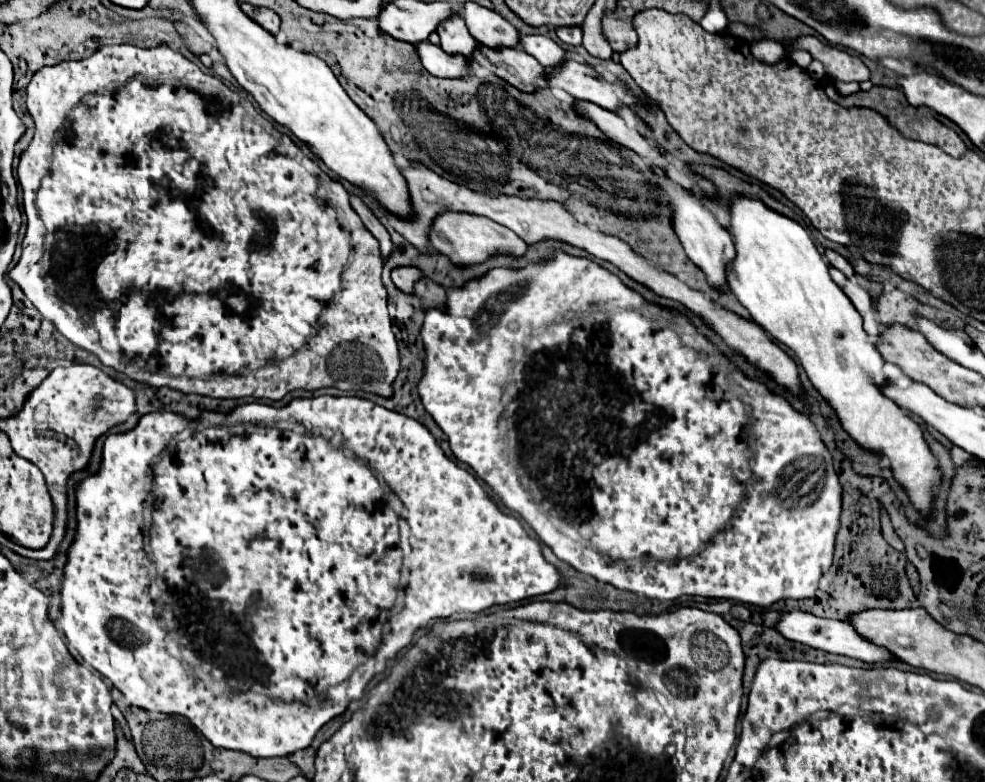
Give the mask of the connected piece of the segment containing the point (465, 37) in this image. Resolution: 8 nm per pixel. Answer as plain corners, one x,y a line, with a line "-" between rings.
453,15
441,27
437,27
437,33
441,37
439,47
449,55
463,55
467,63
473,61
473,51
479,47
479,41
469,35
469,29
465,27
465,21
459,15

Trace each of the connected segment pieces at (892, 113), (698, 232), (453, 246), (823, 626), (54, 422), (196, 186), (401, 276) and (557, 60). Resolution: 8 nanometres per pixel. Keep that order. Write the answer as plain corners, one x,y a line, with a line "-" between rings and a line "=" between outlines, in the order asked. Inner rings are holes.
825,83
825,93
829,95
829,99
833,99
837,105
845,107
845,109
851,109
851,107
867,107
867,109
873,109
877,111
879,115
883,115
889,125
893,125
905,139
913,139
913,141
925,141
929,145
935,145
935,147
941,147
945,153
949,153
951,157
961,157
967,147
965,143
961,141
961,137
951,129
951,127
945,127
943,123
939,123
933,115
933,111
929,107
911,107
905,99
905,95
897,89
889,89
889,87
873,87
871,91
863,93
855,93
855,95
841,95
833,83
=
655,169
655,181
661,187
661,191
667,193
667,197
671,201
673,227
675,227
675,233
679,235
679,239
681,239
681,245
683,245
687,257
705,273
705,279
713,289
717,289
721,293
729,291
729,285
725,283
725,263
727,263
729,257
735,255
731,235
717,223
717,219
703,207
703,203
693,193
685,191
677,183
673,183
663,171
=
443,213
435,219
431,229
431,243
433,247
451,259
451,263
459,267
473,267
489,261
495,255
513,255
517,259
525,257
527,245
523,239
519,239
513,231
507,227
479,215
467,215
467,213
=
799,609
793,611
785,611
781,613
779,621
775,623
775,629
785,635
785,639
789,641
797,641
803,645
809,645
813,649
819,651
827,651
827,653
837,653
837,655
847,655
853,659
861,659
865,663
881,663
881,661
889,661
893,659
889,655
889,651
885,651
883,647
873,647
873,643
861,639
853,627
849,627
847,621
835,621
835,619
823,619
823,617
815,617
811,613
803,613
=
71,365
71,367
57,367
52,371
41,383
41,387
37,387
27,397
23,411
15,417
23,415
23,419
31,421
31,427
41,435
47,433
41,431
41,427
53,427
49,435
53,437
63,435
67,439
73,439
77,443
77,449
87,449
93,453
95,441
101,435
105,435
111,427
125,423
131,413
135,413
135,393
129,387
115,381
113,377
109,377
107,373
103,373
93,365
-
59,385
67,385
67,387
59,387
-
41,399
45,399
45,403
49,403
49,411
53,411
53,415
49,415
45,423
35,419
37,407
33,407
33,403
41,403
=
105,45
89,59
65,61
37,71
27,85
27,109
35,121
35,137
29,149
21,155
17,169
19,183
25,187
23,209
25,215
29,215
29,235
23,239
21,261
9,271
9,277
23,289
39,313
69,341
95,353
115,371
153,387
171,387
183,393
197,393
215,399
253,395
257,399
265,397
279,401
295,389
315,391
323,387
343,391
361,389
365,393
391,397
393,379
397,379
401,359
387,313
387,291
381,283
383,259
379,243
363,227
355,211
353,223
347,223
351,215
347,191
335,193
333,199
339,199
339,203
329,203
317,195
319,177
327,177
319,169
319,163
307,159
302,148
288,135
275,129
270,119
257,113
243,95
244,92
229,91
229,87
219,79
201,73
197,67
189,67
189,61
181,53
167,47
141,49
135,45
-
229,283
237,287
245,299
229,299
=
397,267
391,271
391,279
397,285
397,289
401,289
407,295
415,293
415,283
421,281
421,271
415,267
=
545,35
521,37
521,49
533,55
545,69
557,69
567,59
567,53
551,37

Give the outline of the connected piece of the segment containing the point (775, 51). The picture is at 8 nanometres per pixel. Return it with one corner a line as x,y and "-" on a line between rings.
769,39
753,41
749,49
751,49
751,55
755,59
761,59
761,63
767,63
769,65
774,65
785,57
781,43
769,41

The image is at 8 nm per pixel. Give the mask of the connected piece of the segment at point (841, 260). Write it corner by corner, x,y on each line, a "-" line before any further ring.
827,249
827,251
825,251
825,257
829,259
831,267
839,269
839,271
841,271
843,275
847,275
847,277
853,277
853,267
849,265
849,261
847,261
845,257
841,257
839,253
835,253
835,251
831,251
831,249

